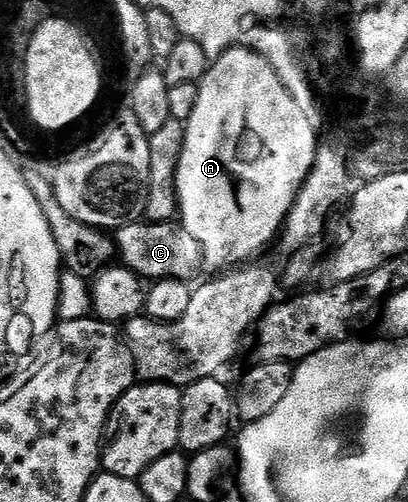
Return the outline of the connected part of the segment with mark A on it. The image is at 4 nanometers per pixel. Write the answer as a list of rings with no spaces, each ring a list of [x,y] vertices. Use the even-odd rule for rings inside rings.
[[[233,46],[228,51],[222,52],[210,64],[210,70],[198,84],[198,96],[196,97],[196,109],[192,109],[192,117],[185,120],[186,140],[184,149],[180,157],[178,166],[178,176],[176,185],[178,186],[178,209],[180,212],[180,222],[184,229],[192,235],[198,242],[201,262],[210,273],[222,273],[227,269],[237,268],[239,265],[246,265],[251,262],[270,242],[279,238],[283,230],[288,213],[292,205],[298,200],[298,194],[301,193],[302,187],[306,184],[306,179],[310,176],[310,171],[314,168],[314,159],[318,156],[320,140],[316,132],[316,125],[304,117],[300,105],[292,101],[292,93],[280,81],[280,77],[274,71],[273,65],[258,54],[257,51],[250,50],[249,47]]]

